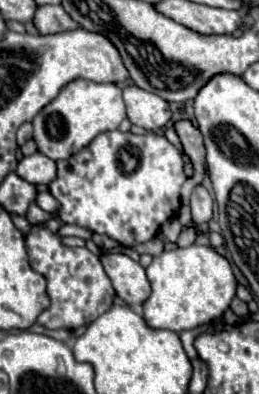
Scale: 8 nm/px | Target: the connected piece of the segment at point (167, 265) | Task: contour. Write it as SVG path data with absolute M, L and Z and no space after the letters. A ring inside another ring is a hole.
M190 245L184 249L164 251L154 257L146 269L148 281L152 285L152 295L142 305L144 319L152 329L186 331L202 323L212 323L230 307L236 295L236 277L226 257L216 253L212 247Z

